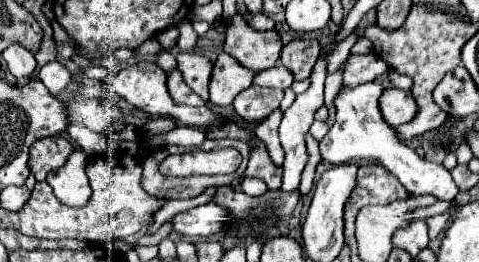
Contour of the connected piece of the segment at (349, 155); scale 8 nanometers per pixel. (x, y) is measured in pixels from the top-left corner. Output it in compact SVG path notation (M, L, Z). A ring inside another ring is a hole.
M364 83L354 89L342 89L336 97L336 123L330 127L328 135L320 139L320 157L332 165L342 165L350 161L368 159L370 163L382 165L388 173L392 173L410 195L434 195L438 199L452 201L456 197L456 183L450 177L450 171L446 171L442 165L430 163L422 159L414 149L402 145L402 139L394 131L392 125L388 125L380 113L380 95L382 95L380 83Z

